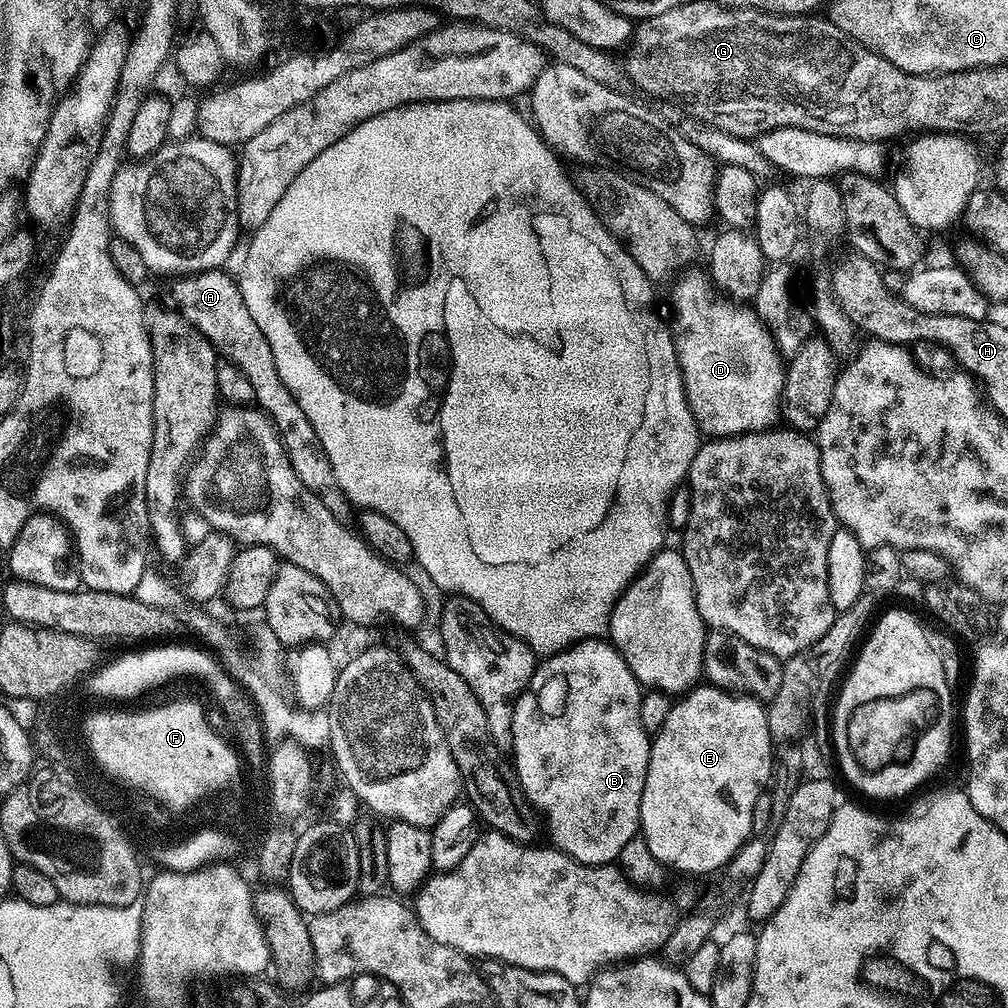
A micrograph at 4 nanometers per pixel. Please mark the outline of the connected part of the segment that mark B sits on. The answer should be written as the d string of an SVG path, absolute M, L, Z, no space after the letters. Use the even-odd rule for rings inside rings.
M607 639L581 640L573 644L565 652L557 652L556 655L541 659L536 665L536 672L514 706L514 722L512 723L511 759L514 761L516 777L520 779L520 785L528 800L534 805L537 812L546 821L546 826L552 830L551 840L555 847L565 852L567 856L577 860L579 864L612 864L619 861L622 854L622 846L630 842L640 832L640 807L642 806L642 790L646 786L646 770L650 762L650 750L652 741L650 733L642 726L640 717L640 697L642 686L634 678L630 666L621 658L617 648L613 648Z

